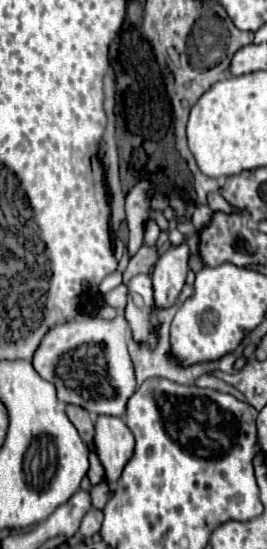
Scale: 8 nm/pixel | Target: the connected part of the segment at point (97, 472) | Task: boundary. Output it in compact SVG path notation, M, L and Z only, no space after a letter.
M91 454L89 456L89 462L91 462L91 468L89 468L89 480L91 480L91 484L99 484L101 480L103 480L103 468L101 468L101 462L97 460L97 456L95 454Z

